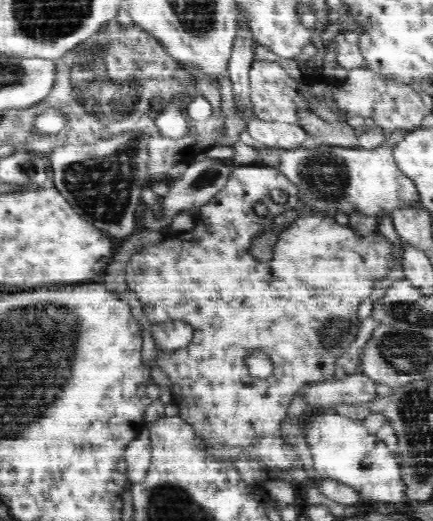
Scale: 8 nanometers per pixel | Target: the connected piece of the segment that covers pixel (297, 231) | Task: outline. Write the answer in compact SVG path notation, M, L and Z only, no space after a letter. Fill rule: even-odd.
M259 162L234 166L225 187L200 207L191 231L166 235L159 244L151 244L141 253L134 252L126 264L126 285L141 302L147 319L181 319L195 331L187 347L161 354L157 359L157 365L169 376L172 403L179 408L178 416L201 438L208 439L208 443L216 443L217 455L239 461L247 453L277 475L291 475L298 461L295 450L281 436L281 420L287 416L292 398L305 385L333 379L335 361L357 337L359 304L371 298L373 285L389 273L393 265L391 257L397 259L401 255L401 249L395 251L385 237L357 235L349 225L338 225L328 213L308 207L301 197L300 187L291 183L278 167ZM275 189L285 191L285 203L276 203L271 198ZM255 203L265 203L269 214L258 217L254 213ZM286 212L299 215L293 224L278 233L271 263L251 256L249 247L253 237L259 237L274 218ZM259 349L274 365L267 379L254 378L245 365L245 357Z

